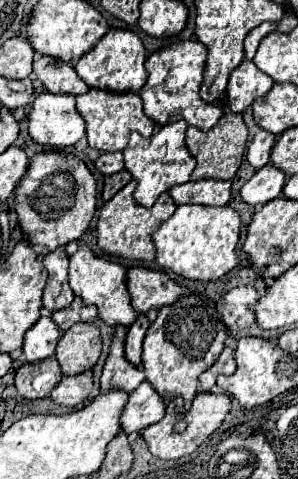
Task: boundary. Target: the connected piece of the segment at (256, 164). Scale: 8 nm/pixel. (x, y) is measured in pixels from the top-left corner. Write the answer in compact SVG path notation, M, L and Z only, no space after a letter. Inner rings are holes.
M260 129L260 131L256 133L256 137L254 137L254 141L250 143L248 151L246 151L246 161L248 161L248 165L250 165L252 169L264 167L264 165L268 163L268 159L270 159L270 151L272 151L274 143L276 143L276 137L274 137L272 133Z

